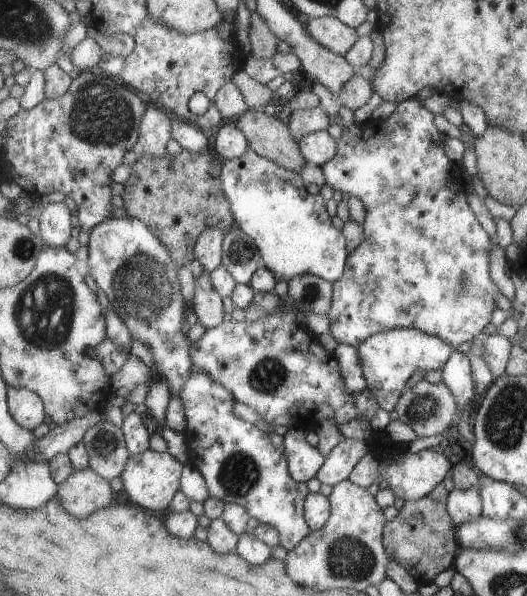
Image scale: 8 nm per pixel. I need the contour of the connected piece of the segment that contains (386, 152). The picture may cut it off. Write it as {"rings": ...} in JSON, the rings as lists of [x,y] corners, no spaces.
{"rings":[[[418,96],[414,97],[413,99],[408,99],[405,101],[402,101],[401,103],[397,104],[396,112],[390,115],[386,120],[376,120],[374,118],[370,118],[367,121],[364,121],[357,125],[350,125],[344,126],[342,124],[342,118],[338,115],[335,118],[334,124],[338,124],[341,126],[341,129],[343,130],[342,136],[337,140],[338,143],[338,154],[332,160],[329,160],[324,166],[323,171],[326,175],[327,184],[332,187],[334,190],[339,191],[340,193],[348,193],[350,196],[355,196],[361,200],[361,202],[364,204],[365,210],[366,210],[366,217],[364,220],[365,225],[365,237],[362,241],[362,244],[360,246],[357,246],[355,248],[355,251],[348,257],[347,260],[347,268],[344,271],[344,274],[342,275],[342,278],[340,278],[339,281],[336,281],[333,283],[333,305],[331,306],[329,317],[331,320],[331,330],[330,333],[332,334],[333,338],[338,343],[344,343],[347,345],[352,345],[358,348],[359,345],[362,345],[364,341],[367,340],[367,338],[370,338],[372,335],[390,330],[390,329],[416,329],[422,332],[425,332],[429,335],[434,335],[437,337],[440,337],[441,339],[444,339],[450,346],[453,346],[458,348],[460,344],[464,344],[464,342],[472,341],[474,338],[480,336],[482,333],[482,330],[492,322],[492,314],[494,314],[494,310],[498,308],[498,294],[502,292],[500,290],[500,286],[498,284],[494,283],[494,280],[490,278],[490,252],[492,252],[492,243],[495,242],[493,239],[490,239],[490,236],[488,236],[488,232],[484,230],[484,226],[478,222],[478,218],[476,218],[476,214],[474,214],[474,210],[470,208],[470,204],[468,204],[468,192],[466,192],[466,188],[462,186],[464,182],[462,182],[462,172],[466,172],[465,170],[462,170],[460,168],[461,164],[454,164],[448,156],[446,156],[446,150],[444,150],[444,142],[442,142],[442,132],[438,130],[438,126],[436,126],[436,116],[434,116],[434,112],[430,112],[424,104],[420,101]]]}

